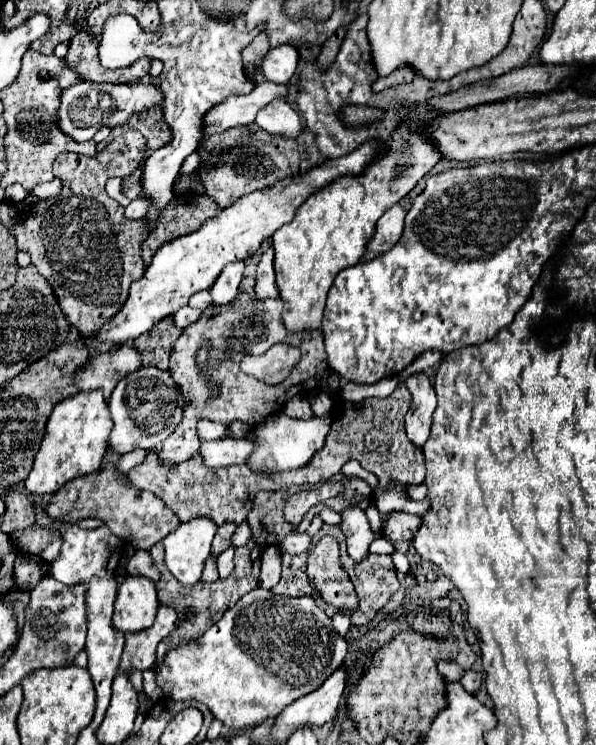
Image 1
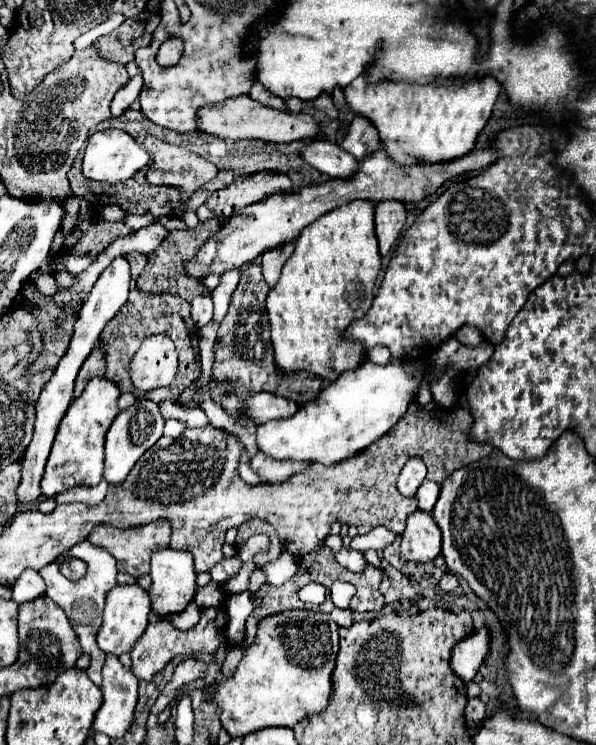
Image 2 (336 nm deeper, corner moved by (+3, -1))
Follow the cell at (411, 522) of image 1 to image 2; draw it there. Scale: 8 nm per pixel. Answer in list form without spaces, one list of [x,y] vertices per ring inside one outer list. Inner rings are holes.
[[[416,510],[408,516],[406,530],[402,534],[400,552],[404,560],[430,562],[442,552],[442,532],[428,512]]]

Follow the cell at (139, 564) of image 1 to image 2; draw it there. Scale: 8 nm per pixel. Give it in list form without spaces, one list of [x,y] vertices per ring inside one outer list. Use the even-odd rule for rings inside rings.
[[[194,600],[186,606],[186,610],[184,610],[182,614],[168,618],[168,622],[170,622],[174,628],[180,628],[180,630],[190,630],[190,628],[194,628],[194,626],[198,624],[198,620],[200,620],[200,608],[196,606]]]

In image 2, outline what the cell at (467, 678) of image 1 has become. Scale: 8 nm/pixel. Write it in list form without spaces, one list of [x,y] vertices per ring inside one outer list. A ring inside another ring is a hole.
[[[470,698],[466,704],[466,712],[464,712],[466,722],[474,722],[480,724],[486,718],[486,706],[480,698]]]

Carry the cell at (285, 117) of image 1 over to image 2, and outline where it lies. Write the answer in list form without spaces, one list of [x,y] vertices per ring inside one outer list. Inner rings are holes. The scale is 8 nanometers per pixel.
[[[314,140],[308,144],[302,150],[302,158],[322,174],[336,180],[348,180],[358,170],[358,160],[352,158],[352,154],[326,140]]]

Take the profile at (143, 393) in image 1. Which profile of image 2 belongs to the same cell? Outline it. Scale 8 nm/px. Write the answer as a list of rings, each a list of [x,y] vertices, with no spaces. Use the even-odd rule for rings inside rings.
[[[138,400],[132,408],[122,410],[116,420],[112,422],[106,434],[106,466],[104,466],[104,480],[108,484],[120,484],[130,474],[138,458],[152,448],[164,430],[164,418],[160,416],[158,404],[152,400]]]

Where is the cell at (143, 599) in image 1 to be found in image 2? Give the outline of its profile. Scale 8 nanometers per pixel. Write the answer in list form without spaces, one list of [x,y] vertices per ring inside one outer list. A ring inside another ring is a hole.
[[[138,584],[132,586],[114,586],[114,590],[106,596],[106,606],[104,606],[104,616],[102,616],[102,626],[96,634],[98,646],[106,654],[124,654],[130,652],[136,640],[144,634],[148,626],[148,616],[150,616],[150,596],[146,590],[142,590]]]

